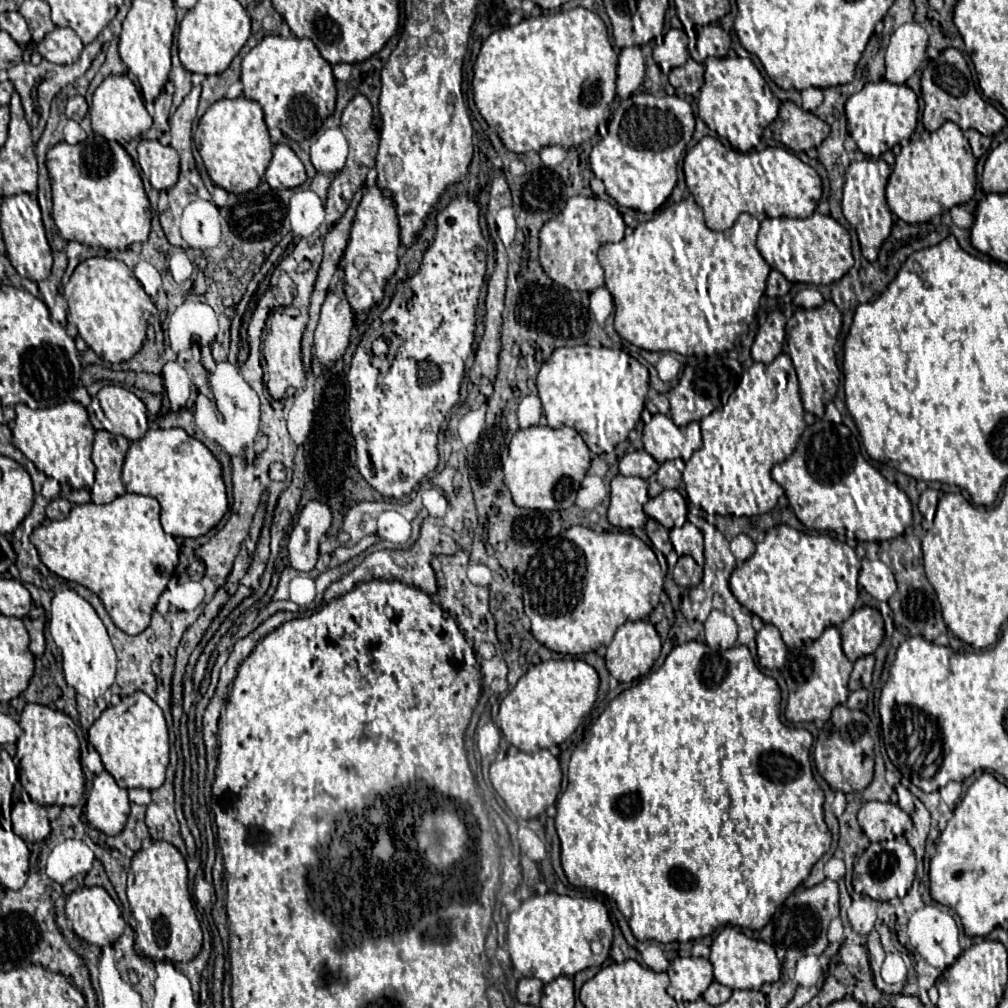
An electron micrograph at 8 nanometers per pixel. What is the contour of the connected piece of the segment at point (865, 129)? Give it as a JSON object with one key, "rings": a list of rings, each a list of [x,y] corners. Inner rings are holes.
{"rings":[[[888,80],[868,82],[860,92],[846,100],[848,132],[856,140],[860,152],[878,158],[882,152],[892,150],[894,144],[912,136],[918,124],[918,98],[906,84],[888,84]]]}

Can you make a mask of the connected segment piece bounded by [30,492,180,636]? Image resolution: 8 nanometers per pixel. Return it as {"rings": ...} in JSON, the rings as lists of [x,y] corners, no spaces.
{"rings":[[[130,492],[116,498],[110,504],[94,504],[94,502],[80,506],[74,504],[66,518],[38,526],[32,532],[30,540],[38,548],[40,560],[46,564],[50,572],[92,590],[102,600],[114,624],[130,636],[136,636],[144,632],[144,628],[148,628],[150,614],[174,574],[174,568],[178,564],[178,552],[180,552],[174,538],[168,536],[160,526],[158,500],[154,500],[152,496],[140,496]]]}

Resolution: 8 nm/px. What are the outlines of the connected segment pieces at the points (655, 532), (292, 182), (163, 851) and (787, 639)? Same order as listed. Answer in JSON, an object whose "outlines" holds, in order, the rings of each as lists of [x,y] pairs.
{"outlines":[[[[648,520],[646,532],[648,532],[648,538],[652,540],[656,550],[660,550],[662,554],[668,554],[672,550],[672,544],[670,544],[670,538],[668,538],[668,530],[660,522]]],[[[276,144],[272,162],[266,168],[264,178],[272,188],[278,188],[278,190],[298,188],[300,184],[306,182],[306,170],[290,146]]],[[[152,840],[150,846],[132,856],[128,868],[128,902],[136,918],[136,952],[152,960],[186,962],[202,946],[202,930],[188,890],[188,868],[176,846],[164,840]]],[[[782,524],[768,530],[756,552],[732,572],[730,590],[746,610],[774,624],[788,648],[798,648],[812,644],[828,626],[840,626],[852,614],[858,600],[858,572],[860,560],[848,544]]]]}

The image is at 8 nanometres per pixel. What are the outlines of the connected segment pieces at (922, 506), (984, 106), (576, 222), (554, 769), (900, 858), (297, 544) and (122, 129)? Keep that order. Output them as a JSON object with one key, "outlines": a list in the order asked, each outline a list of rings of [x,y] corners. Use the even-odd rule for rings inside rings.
{"outlines":[[[[928,488],[924,492],[922,492],[918,502],[918,509],[925,521],[933,521],[936,513],[938,500],[939,492],[937,490]]],[[[946,48],[940,52],[938,60],[932,60],[922,72],[922,98],[924,98],[924,114],[922,124],[926,130],[938,130],[946,120],[952,120],[962,130],[974,128],[984,136],[992,136],[1006,126],[1006,118],[988,102],[982,100],[978,88],[974,84],[972,72],[964,60],[964,56],[956,48]]],[[[574,196],[564,210],[550,218],[540,230],[540,264],[544,272],[570,290],[592,292],[604,286],[604,270],[598,262],[598,250],[606,242],[620,242],[624,238],[624,220],[620,212],[600,198]]],[[[548,750],[508,752],[504,760],[498,760],[490,766],[490,782],[518,820],[530,820],[544,814],[546,808],[556,802],[562,782],[562,770],[558,758]]],[[[896,836],[892,840],[882,840],[878,844],[870,844],[862,856],[854,862],[854,876],[852,876],[852,886],[856,892],[868,894],[874,900],[894,900],[904,896],[916,874],[916,856],[910,844],[906,842],[904,836]]],[[[312,500],[312,502],[308,502],[308,504],[304,506],[304,510],[300,512],[298,524],[294,526],[294,530],[292,530],[292,534],[290,534],[290,540],[288,540],[290,566],[292,566],[294,570],[310,572],[310,570],[314,568],[314,564],[316,564],[316,560],[318,560],[318,542],[320,542],[320,538],[328,532],[330,520],[332,520],[332,516],[330,516],[330,508],[328,508],[326,504]]],[[[126,74],[104,78],[104,82],[94,92],[90,118],[92,118],[92,130],[104,136],[106,140],[132,140],[132,138],[142,136],[152,126],[152,116],[144,108],[144,100],[138,88]]]]}

